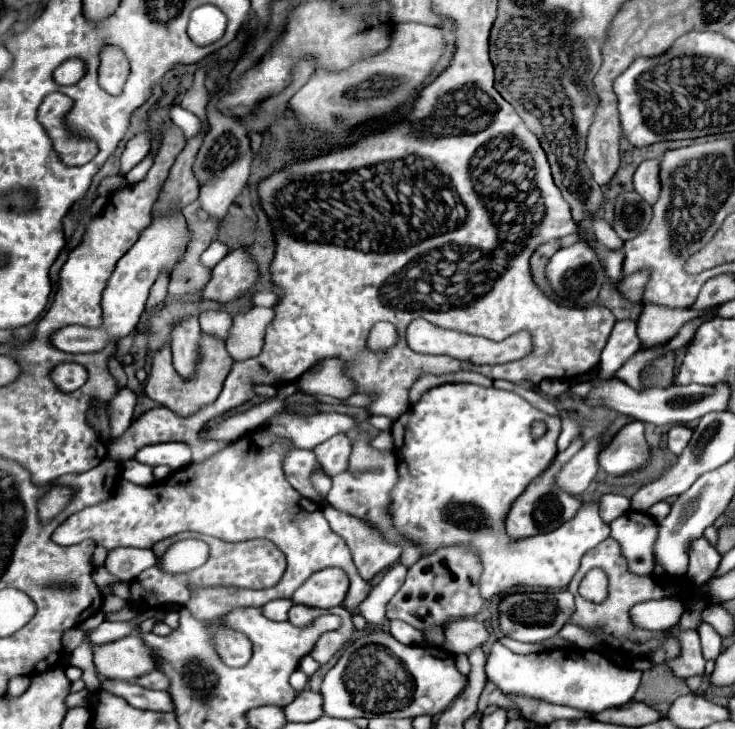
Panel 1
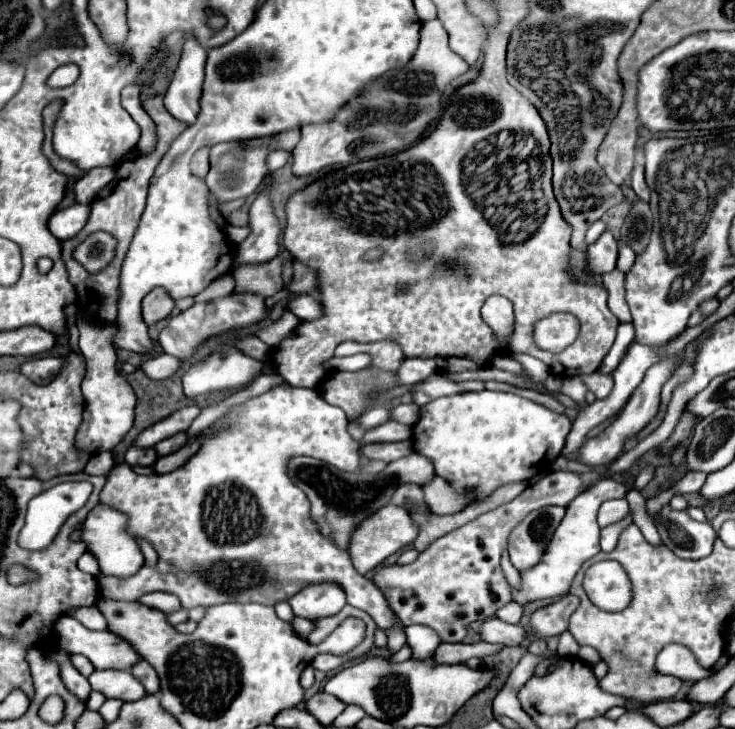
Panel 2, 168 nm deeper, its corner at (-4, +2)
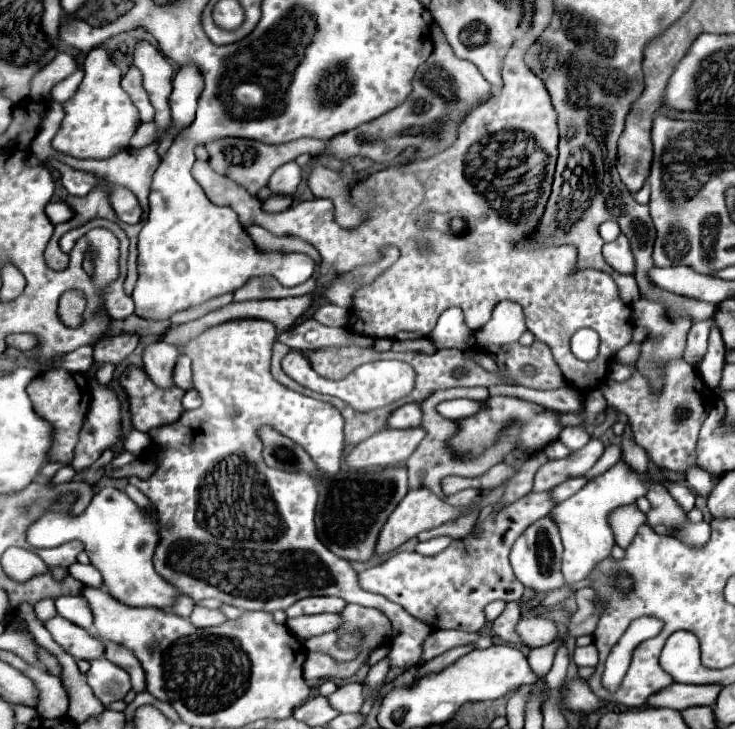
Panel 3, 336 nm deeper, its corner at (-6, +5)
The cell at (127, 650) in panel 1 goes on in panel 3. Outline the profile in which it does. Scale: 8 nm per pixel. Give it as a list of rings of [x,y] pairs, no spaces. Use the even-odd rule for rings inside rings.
[[[53,617],[45,623],[47,631],[53,635],[53,639],[75,659],[101,659],[105,651],[105,643],[85,631],[83,627],[63,619],[63,617]]]

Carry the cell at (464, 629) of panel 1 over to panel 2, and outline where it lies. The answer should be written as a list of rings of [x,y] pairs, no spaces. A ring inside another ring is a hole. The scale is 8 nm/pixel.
[[[489,618],[481,626],[483,642],[503,644],[503,646],[521,646],[527,640],[527,630],[521,624],[507,624],[499,618]]]

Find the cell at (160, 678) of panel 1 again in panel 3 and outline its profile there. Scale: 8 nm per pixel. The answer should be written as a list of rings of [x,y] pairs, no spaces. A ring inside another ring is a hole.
[[[107,641],[105,657],[129,673],[133,691],[139,693],[139,691],[145,691],[145,689],[147,689],[147,683],[145,683],[145,671],[143,671],[143,667],[141,667],[139,659],[137,659],[129,649],[125,649],[125,647],[117,645],[117,643]]]

